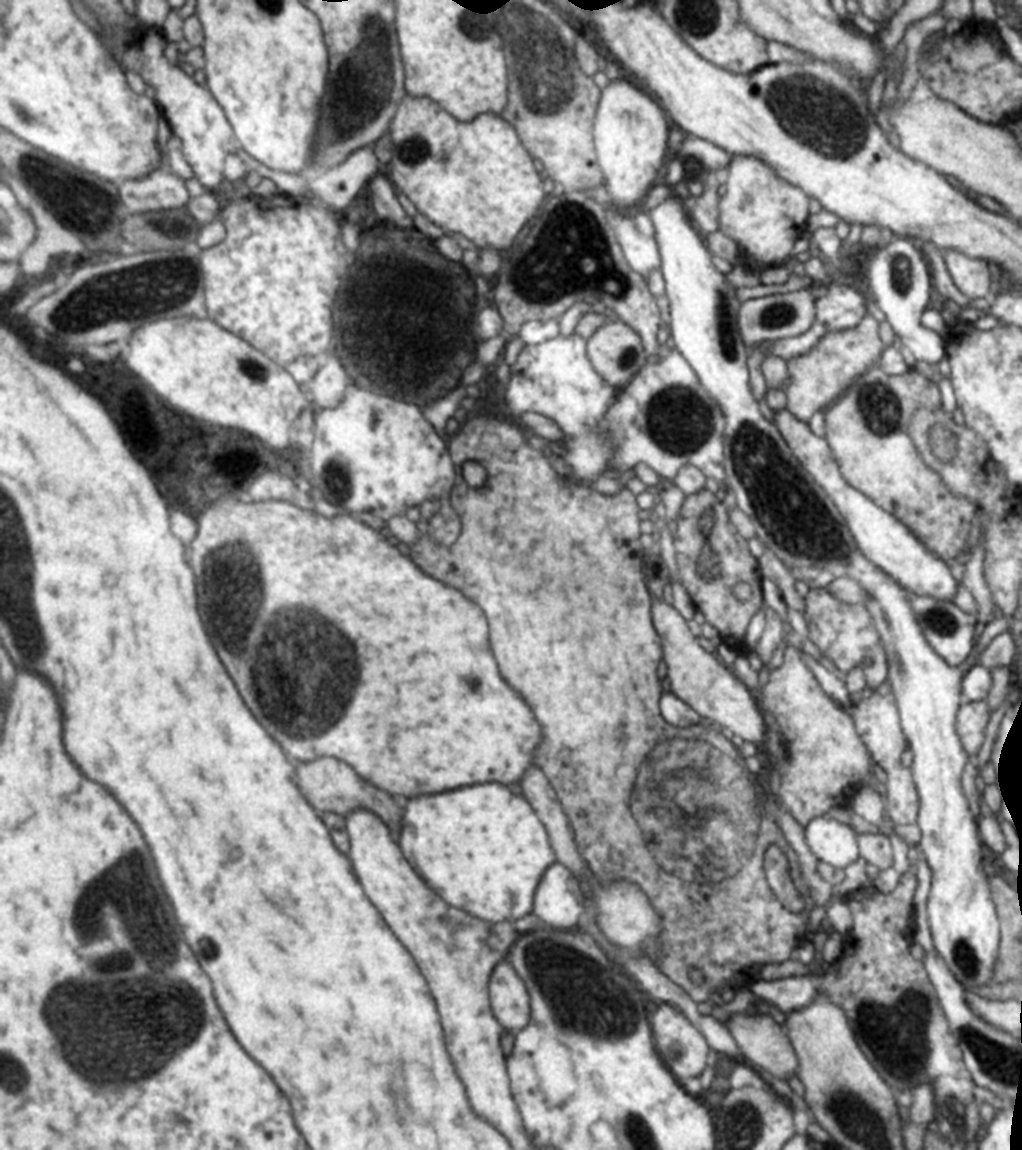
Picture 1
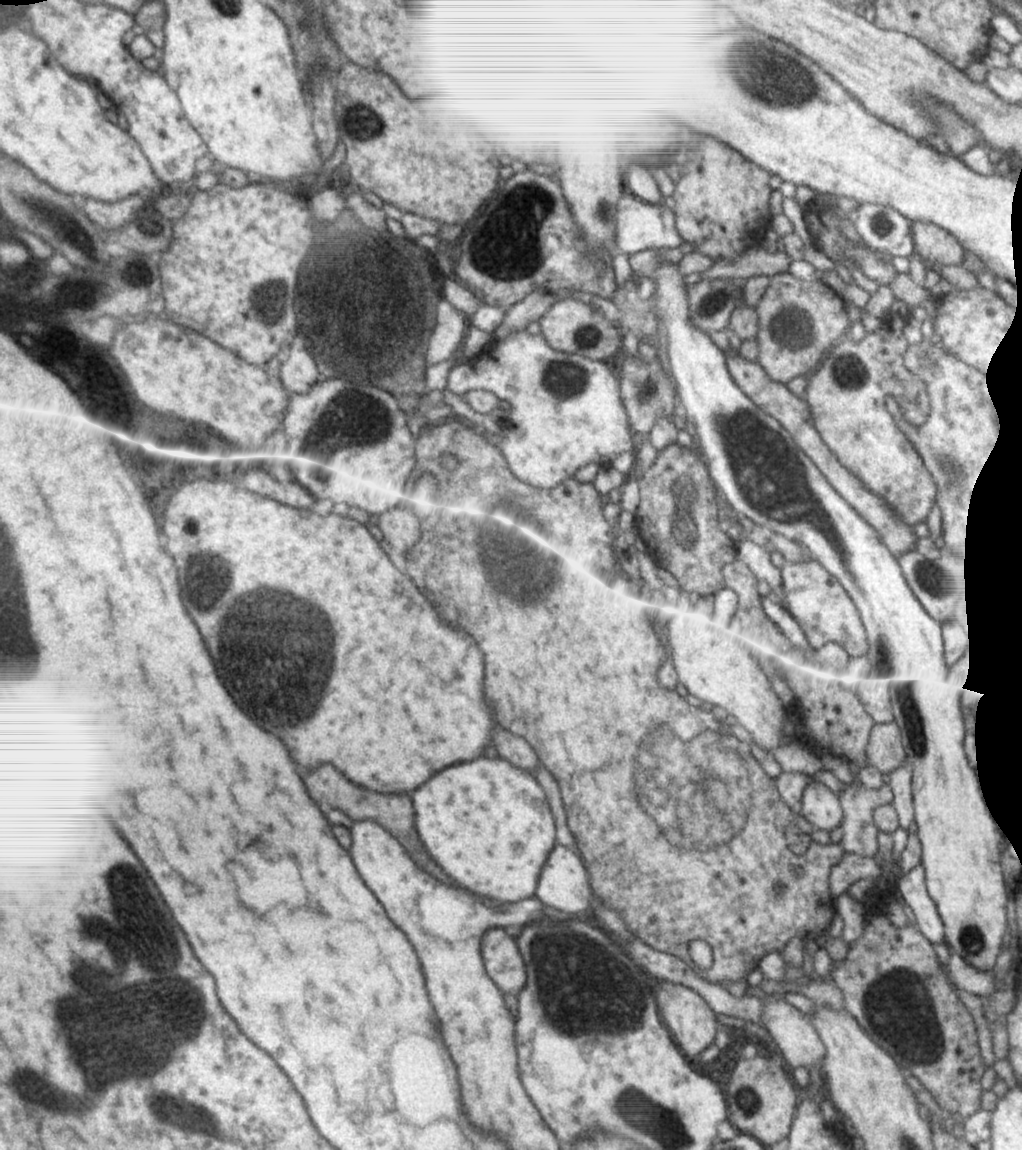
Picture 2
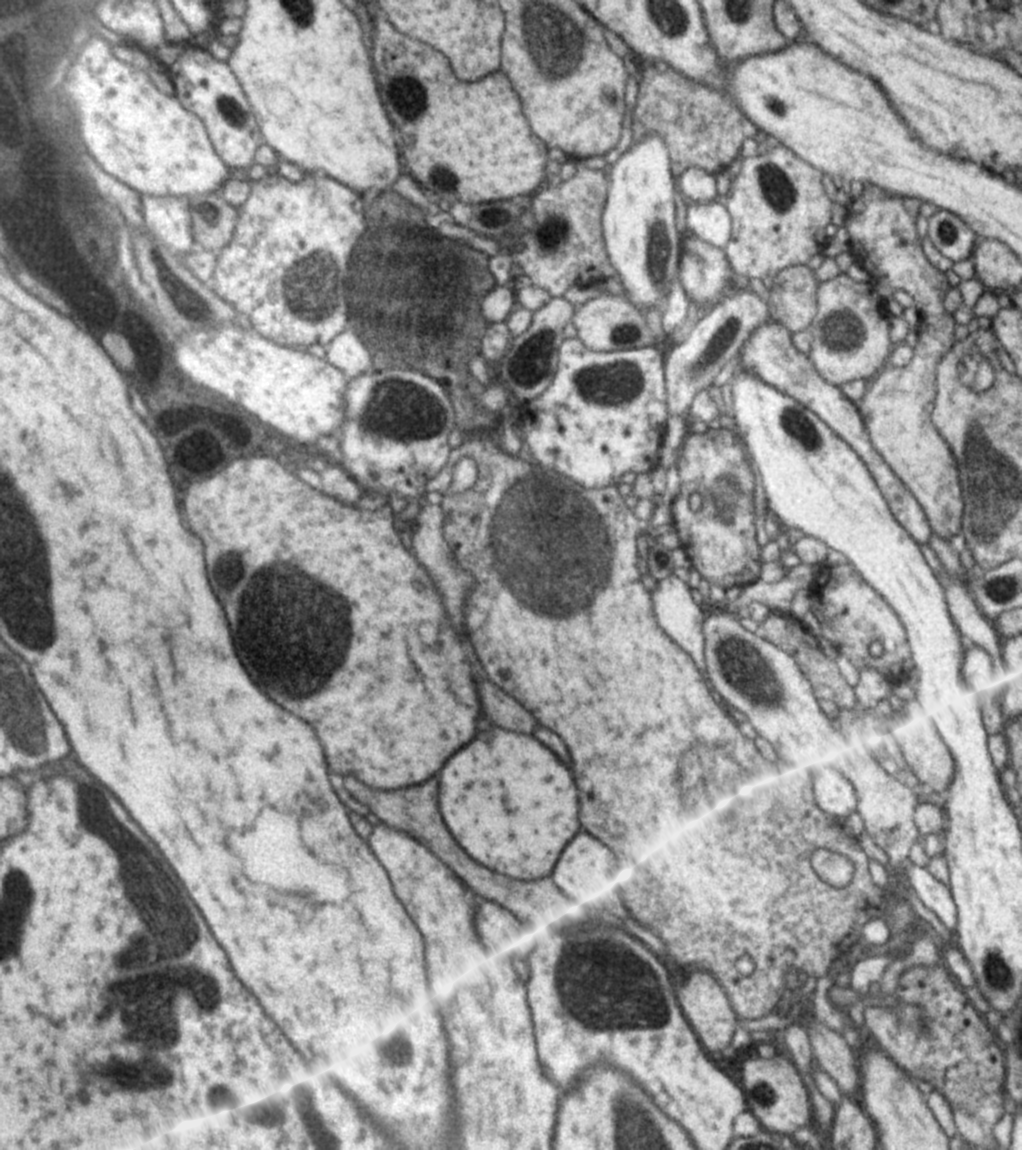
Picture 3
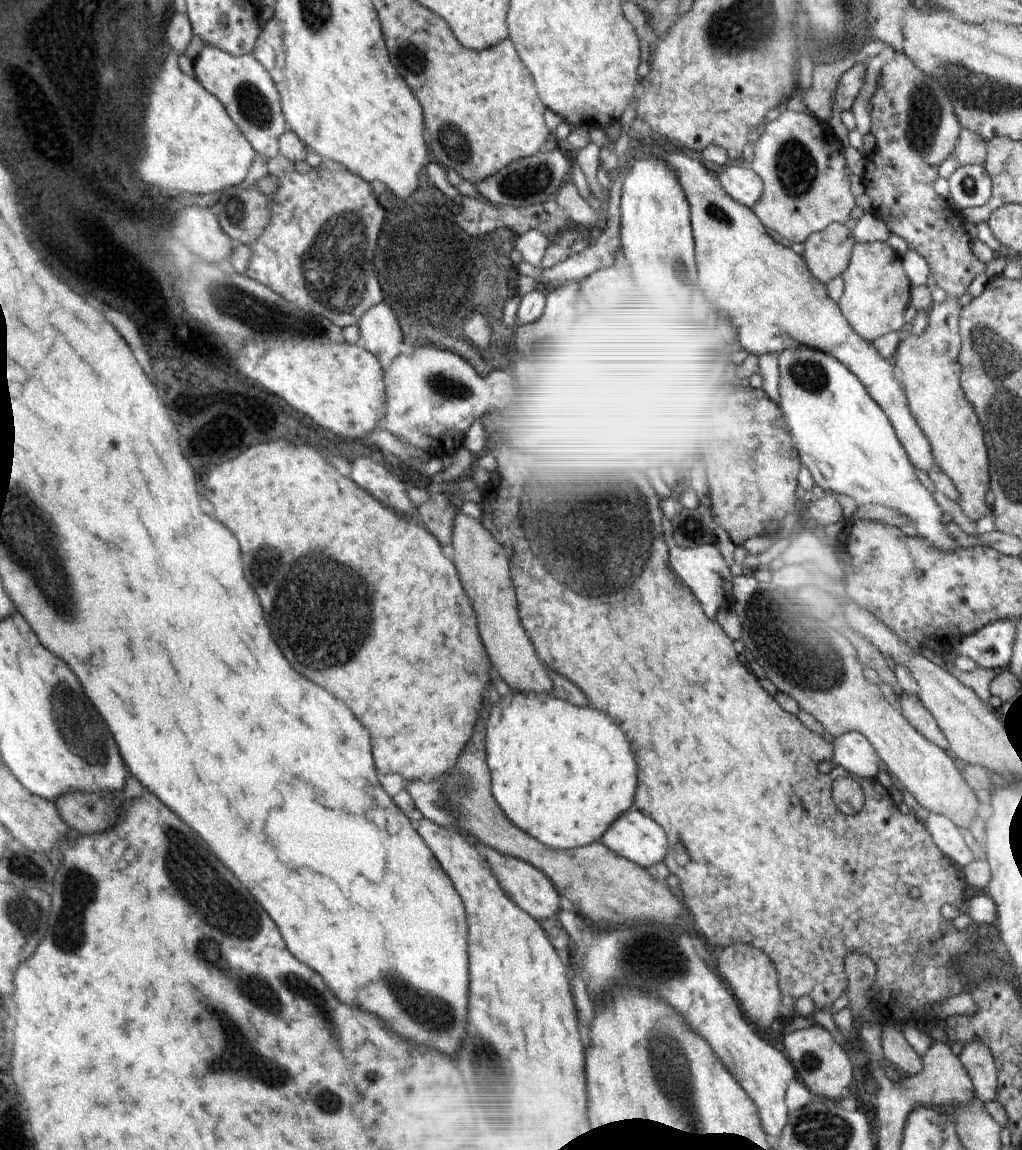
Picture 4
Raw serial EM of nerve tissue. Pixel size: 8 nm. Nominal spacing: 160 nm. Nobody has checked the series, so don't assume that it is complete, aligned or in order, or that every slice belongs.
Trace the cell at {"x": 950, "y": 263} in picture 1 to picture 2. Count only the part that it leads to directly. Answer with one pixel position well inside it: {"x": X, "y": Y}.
{"x": 939, "y": 245}

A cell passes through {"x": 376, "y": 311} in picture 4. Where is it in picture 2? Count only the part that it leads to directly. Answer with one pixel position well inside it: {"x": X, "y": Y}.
{"x": 299, "y": 374}

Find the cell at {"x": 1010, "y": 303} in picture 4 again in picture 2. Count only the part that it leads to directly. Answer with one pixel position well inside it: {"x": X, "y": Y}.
{"x": 963, "y": 444}

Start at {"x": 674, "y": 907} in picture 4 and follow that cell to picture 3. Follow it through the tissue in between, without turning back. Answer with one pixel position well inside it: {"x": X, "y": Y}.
{"x": 415, "y": 811}

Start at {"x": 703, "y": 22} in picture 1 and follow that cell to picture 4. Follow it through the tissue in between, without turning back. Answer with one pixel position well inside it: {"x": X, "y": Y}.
{"x": 722, "y": 68}

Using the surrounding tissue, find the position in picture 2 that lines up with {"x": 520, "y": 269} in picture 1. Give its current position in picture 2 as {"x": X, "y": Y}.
{"x": 479, "y": 247}

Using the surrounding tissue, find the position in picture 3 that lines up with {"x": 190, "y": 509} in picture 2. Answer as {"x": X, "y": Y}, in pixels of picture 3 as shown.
{"x": 219, "y": 485}

